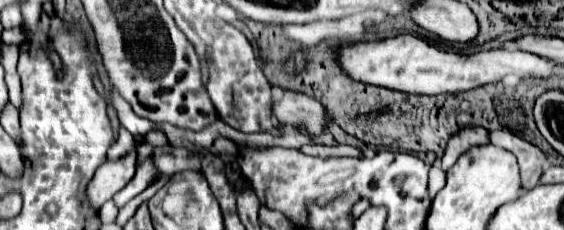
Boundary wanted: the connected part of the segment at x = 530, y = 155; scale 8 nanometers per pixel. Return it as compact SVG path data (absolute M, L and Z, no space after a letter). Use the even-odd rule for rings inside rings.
M495 130L495 132L491 132L491 142L501 146L501 148L511 150L517 156L519 168L521 168L523 190L535 188L539 178L541 178L541 174L543 174L543 166L547 162L547 156L543 154L543 150L539 150L531 142L525 142L523 138L515 136L509 130Z

